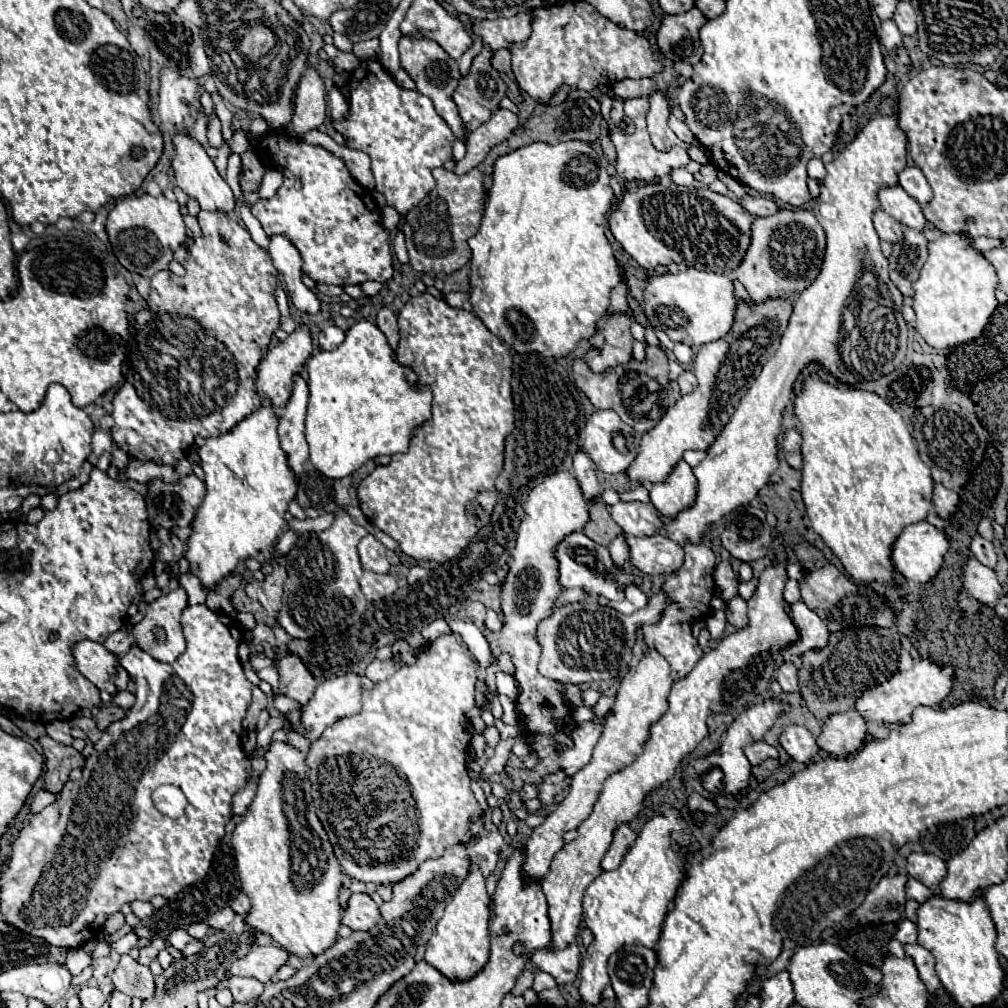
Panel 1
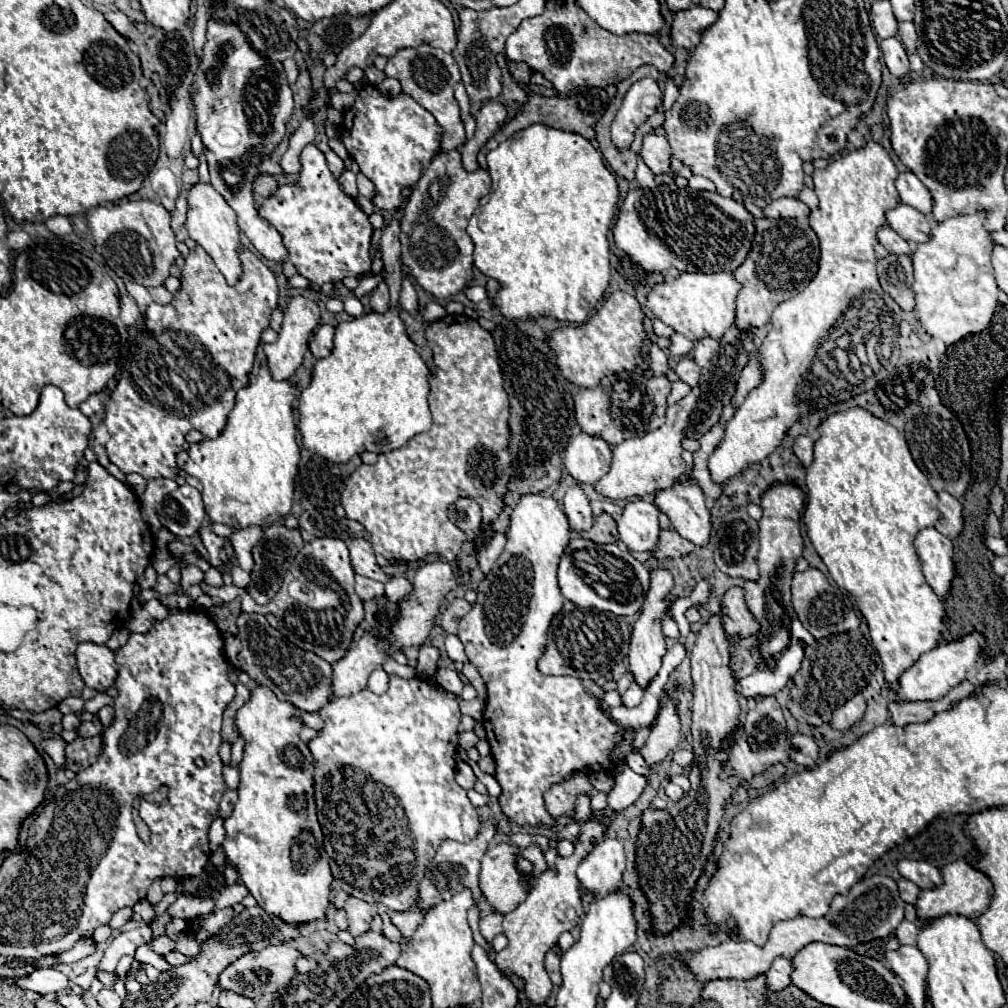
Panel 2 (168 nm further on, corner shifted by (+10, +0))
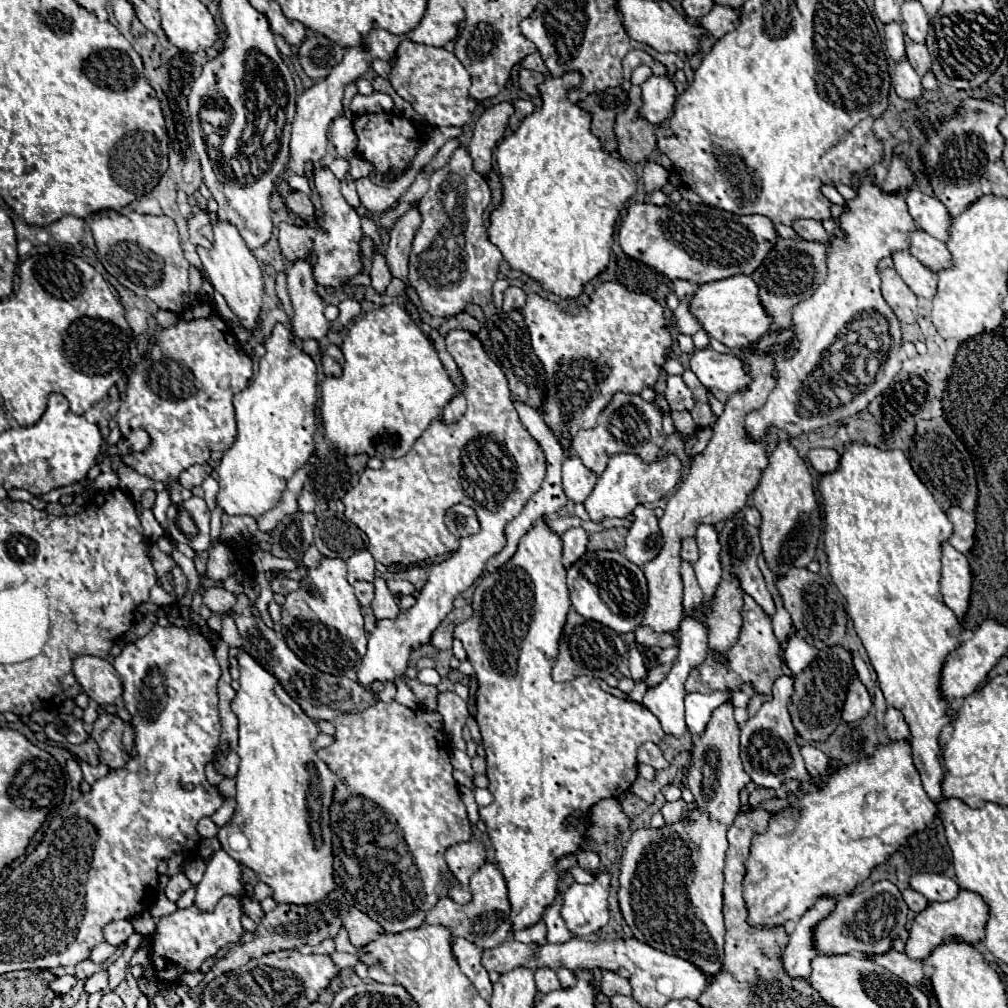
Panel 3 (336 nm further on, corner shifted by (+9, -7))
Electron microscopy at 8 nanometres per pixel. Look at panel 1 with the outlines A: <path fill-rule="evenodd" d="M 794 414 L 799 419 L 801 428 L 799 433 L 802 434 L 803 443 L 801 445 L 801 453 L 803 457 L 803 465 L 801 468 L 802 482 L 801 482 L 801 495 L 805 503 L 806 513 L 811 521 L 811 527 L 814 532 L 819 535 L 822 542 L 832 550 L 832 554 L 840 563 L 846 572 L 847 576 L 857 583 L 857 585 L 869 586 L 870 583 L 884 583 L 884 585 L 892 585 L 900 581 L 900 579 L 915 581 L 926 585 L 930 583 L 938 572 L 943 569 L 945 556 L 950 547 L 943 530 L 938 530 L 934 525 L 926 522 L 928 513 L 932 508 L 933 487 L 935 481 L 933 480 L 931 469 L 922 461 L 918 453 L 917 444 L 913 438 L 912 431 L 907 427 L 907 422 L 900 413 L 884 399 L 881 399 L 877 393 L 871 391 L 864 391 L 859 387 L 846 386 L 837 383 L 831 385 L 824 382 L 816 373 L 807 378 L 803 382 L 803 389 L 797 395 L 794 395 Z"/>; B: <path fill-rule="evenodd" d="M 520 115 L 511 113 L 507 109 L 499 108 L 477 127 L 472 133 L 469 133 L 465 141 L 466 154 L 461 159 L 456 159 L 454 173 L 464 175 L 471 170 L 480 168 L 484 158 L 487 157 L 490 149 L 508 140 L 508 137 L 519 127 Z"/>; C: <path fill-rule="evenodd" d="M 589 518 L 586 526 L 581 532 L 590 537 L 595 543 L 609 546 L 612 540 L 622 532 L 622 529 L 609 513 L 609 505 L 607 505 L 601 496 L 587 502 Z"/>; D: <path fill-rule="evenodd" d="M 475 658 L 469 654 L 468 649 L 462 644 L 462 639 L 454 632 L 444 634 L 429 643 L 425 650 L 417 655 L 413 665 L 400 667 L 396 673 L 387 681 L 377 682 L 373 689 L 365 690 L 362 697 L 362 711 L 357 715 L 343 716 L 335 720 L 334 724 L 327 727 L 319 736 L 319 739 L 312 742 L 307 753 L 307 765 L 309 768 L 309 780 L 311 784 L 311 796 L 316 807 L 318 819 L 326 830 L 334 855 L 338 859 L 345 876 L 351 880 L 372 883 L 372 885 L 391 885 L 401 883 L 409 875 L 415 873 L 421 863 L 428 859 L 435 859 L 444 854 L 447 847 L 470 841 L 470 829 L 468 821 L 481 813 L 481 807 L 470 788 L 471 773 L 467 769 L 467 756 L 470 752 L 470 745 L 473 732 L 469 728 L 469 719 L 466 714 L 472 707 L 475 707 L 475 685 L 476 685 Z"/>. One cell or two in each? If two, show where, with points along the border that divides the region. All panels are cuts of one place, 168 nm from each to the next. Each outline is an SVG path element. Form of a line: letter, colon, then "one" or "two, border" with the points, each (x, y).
A: two, border (924, 520), (913, 522), (907, 526), (891, 546), (891, 558), (894, 567), (902, 578)
B: one
C: one
D: one

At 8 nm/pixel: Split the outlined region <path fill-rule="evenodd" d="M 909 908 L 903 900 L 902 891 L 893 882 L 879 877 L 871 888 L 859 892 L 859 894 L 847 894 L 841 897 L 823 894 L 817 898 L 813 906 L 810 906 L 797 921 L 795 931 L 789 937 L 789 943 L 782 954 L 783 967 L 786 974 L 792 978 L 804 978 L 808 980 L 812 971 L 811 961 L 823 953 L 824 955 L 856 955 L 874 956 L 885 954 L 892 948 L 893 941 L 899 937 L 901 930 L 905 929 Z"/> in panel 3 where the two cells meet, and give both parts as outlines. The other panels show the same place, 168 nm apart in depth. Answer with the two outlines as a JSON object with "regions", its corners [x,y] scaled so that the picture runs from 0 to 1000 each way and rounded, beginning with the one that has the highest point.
{"regions":[[[[872,870],[864,881],[852,887],[831,890],[830,900],[821,911],[812,916],[808,934],[813,945],[817,947],[867,948],[878,946],[886,934],[898,922],[902,901],[896,893],[895,884],[886,875]]],[[[816,887],[790,915],[789,924],[776,946],[777,959],[784,969],[798,972],[804,969],[805,953],[813,946],[808,934],[809,921],[828,904],[830,896],[831,890]]]]}

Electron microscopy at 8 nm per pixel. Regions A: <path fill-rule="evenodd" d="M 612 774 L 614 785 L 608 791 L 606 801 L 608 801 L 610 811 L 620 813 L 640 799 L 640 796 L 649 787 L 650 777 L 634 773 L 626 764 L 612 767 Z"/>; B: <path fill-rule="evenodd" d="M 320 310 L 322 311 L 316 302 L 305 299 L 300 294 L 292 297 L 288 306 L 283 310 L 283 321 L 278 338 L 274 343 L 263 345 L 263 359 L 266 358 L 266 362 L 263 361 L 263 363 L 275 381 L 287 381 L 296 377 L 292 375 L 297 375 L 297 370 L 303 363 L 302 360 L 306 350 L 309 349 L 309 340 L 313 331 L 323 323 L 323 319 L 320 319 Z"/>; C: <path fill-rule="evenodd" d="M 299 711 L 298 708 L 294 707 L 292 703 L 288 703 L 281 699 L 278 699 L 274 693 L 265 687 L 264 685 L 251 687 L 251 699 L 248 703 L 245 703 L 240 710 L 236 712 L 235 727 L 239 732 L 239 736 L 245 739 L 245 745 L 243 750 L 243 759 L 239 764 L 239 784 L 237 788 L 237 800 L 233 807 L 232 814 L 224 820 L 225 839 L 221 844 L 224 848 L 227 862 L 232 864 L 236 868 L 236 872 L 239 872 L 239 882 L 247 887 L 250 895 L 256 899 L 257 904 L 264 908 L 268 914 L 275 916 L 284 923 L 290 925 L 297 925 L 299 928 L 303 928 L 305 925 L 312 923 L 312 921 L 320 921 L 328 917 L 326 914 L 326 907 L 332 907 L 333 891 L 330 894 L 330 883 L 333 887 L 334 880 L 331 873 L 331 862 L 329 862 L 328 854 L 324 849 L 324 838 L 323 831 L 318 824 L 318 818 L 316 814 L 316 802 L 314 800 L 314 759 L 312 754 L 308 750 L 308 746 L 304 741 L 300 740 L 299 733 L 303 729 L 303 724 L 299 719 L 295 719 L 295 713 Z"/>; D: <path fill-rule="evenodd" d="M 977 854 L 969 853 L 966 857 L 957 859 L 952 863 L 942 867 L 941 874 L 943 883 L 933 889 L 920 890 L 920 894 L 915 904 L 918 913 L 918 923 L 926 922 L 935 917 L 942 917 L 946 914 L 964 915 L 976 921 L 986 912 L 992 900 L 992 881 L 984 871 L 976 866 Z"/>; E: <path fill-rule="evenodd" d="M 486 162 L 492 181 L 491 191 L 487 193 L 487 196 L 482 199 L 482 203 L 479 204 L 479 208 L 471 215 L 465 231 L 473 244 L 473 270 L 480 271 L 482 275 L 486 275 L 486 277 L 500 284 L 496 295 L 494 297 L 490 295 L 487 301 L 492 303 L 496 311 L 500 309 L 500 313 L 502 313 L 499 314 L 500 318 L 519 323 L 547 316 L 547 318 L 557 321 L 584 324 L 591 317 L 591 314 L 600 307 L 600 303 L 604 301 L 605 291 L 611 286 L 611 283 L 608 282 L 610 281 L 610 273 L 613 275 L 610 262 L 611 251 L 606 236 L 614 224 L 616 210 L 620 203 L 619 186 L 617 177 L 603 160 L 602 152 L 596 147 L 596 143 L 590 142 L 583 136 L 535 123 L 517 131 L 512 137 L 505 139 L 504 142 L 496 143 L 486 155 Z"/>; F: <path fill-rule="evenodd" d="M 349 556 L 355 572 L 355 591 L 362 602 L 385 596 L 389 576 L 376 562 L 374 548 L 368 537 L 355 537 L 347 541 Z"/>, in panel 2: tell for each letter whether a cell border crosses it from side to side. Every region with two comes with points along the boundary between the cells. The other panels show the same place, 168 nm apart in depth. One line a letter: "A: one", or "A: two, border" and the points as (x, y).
A: one
B: one
C: one
D: one
E: one
F: two, border (355, 574), (374, 578), (384, 584)

